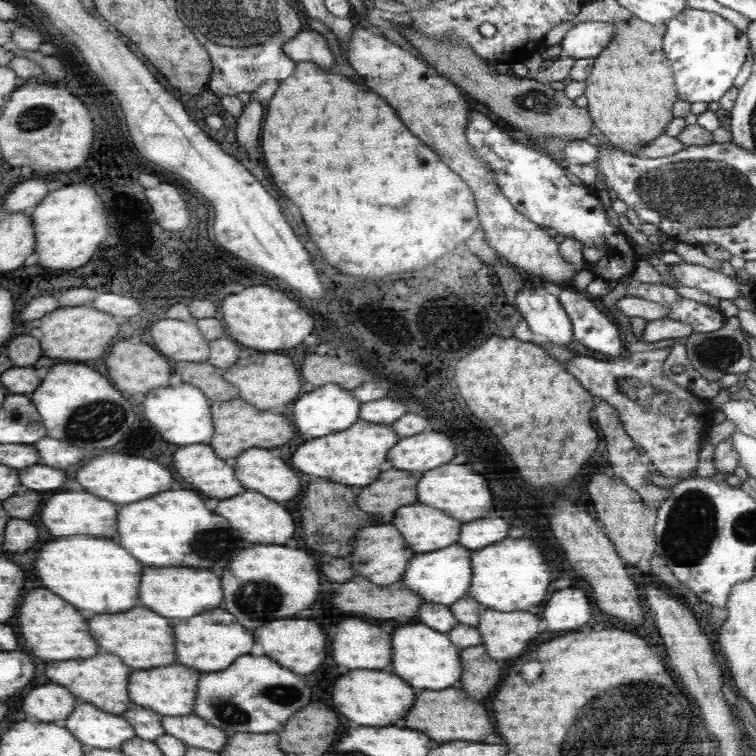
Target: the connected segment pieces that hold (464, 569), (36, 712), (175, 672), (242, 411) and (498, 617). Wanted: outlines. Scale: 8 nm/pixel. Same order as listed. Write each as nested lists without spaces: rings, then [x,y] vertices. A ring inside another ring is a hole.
[[[458,542],[440,550],[415,555],[408,565],[408,574],[404,574],[404,584],[416,590],[416,594],[420,594],[425,602],[450,606],[470,593],[468,588],[474,576],[471,551]]]
[[[44,684],[36,686],[22,698],[22,710],[26,712],[26,720],[38,722],[56,722],[58,726],[66,726],[66,718],[74,713],[76,698],[64,686]]]
[[[174,664],[155,669],[134,670],[130,680],[131,702],[153,710],[164,717],[186,717],[195,712],[199,678],[202,673],[195,668]]]
[[[236,398],[232,402],[214,402],[211,406],[212,418],[216,418],[216,438],[212,438],[210,446],[216,450],[216,454],[220,454],[220,458],[238,458],[244,450],[256,446],[276,448],[288,444],[294,438],[294,426],[288,418],[284,418],[282,414],[258,410],[246,400]]]
[[[488,608],[479,614],[480,624],[476,628],[482,634],[484,648],[496,660],[518,658],[540,636],[540,618],[536,614]]]

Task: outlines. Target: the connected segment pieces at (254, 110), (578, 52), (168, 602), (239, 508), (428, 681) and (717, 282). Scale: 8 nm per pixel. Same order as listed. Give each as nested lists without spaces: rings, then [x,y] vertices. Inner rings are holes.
[[[254,91],[251,93],[250,101],[243,105],[237,118],[236,136],[240,146],[244,146],[248,152],[252,152],[252,148],[260,140],[262,120],[264,120],[264,106],[260,104],[258,95]]]
[[[579,22],[560,43],[563,55],[574,59],[596,59],[615,38],[615,26],[607,22]]]
[[[144,568],[144,586],[140,586],[140,598],[144,598],[144,606],[164,614],[166,618],[195,617],[212,608],[204,606],[220,606],[222,602],[222,588],[218,574],[210,570],[198,568]]]
[[[244,492],[236,498],[228,498],[228,500],[222,500],[216,508],[216,512],[224,518],[228,518],[228,522],[232,522],[232,528],[240,532],[240,536],[248,542],[254,542],[254,544],[286,544],[294,532],[296,532],[296,522],[292,518],[292,514],[280,506],[278,502],[272,502],[270,498],[262,496],[262,494],[256,494],[256,492]]]
[[[406,624],[398,626],[392,634],[392,644],[396,646],[396,666],[394,672],[400,674],[400,678],[408,678],[412,686],[416,686],[416,692],[420,690],[444,690],[450,686],[460,684],[462,676],[462,660],[458,654],[460,650],[454,646],[448,633],[442,634],[426,624]]]
[[[682,262],[681,264],[670,265],[669,268],[672,278],[679,286],[696,288],[724,300],[733,300],[742,296],[740,290],[742,281],[735,276],[728,277],[725,274],[720,274],[719,271],[709,270],[704,266],[696,266],[695,263]]]

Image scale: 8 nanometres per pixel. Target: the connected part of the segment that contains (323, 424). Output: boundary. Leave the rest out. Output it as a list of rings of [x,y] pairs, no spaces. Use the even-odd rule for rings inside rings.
[[[320,386],[314,392],[304,394],[304,398],[300,398],[300,402],[296,402],[296,406],[292,408],[292,418],[296,422],[296,428],[300,430],[300,434],[304,434],[306,440],[312,438],[320,438],[320,436],[328,436],[332,432],[340,432],[351,428],[358,416],[358,412],[362,411],[360,399],[356,400],[354,394],[350,390],[344,390],[343,386]]]

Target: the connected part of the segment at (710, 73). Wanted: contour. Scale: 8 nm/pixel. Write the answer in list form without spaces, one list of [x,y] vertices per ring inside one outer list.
[[[690,7],[666,21],[665,25],[667,32],[663,37],[663,51],[671,61],[679,100],[690,104],[719,101],[732,88],[734,78],[746,62],[749,51],[746,32],[722,15]]]

